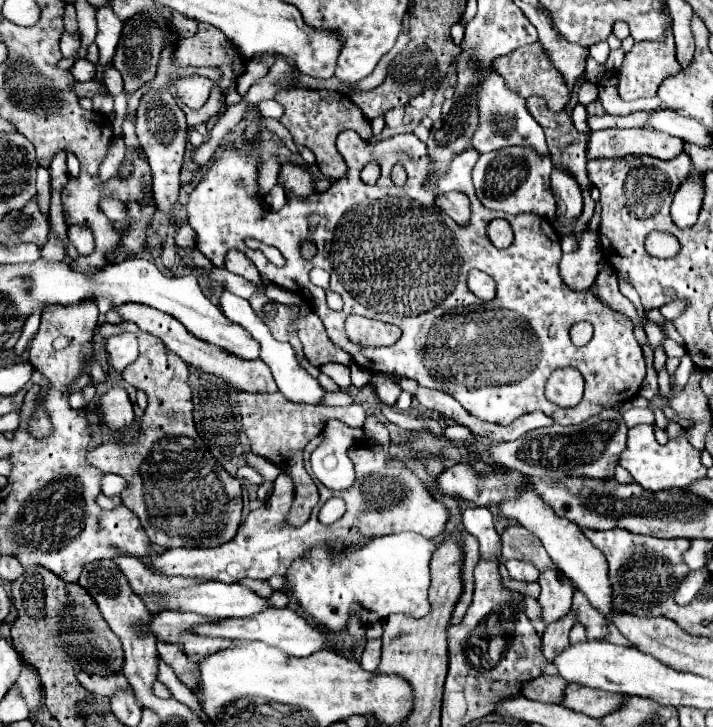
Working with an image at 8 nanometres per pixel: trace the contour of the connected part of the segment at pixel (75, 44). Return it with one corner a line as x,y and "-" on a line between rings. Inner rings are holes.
64,32
62,38
60,38
60,50
62,50
62,56
64,58
70,58
78,52
80,48
80,36
78,34
70,34
70,32

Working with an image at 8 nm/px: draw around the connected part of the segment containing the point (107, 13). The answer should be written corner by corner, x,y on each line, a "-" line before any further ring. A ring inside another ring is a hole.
100,6
100,8
96,8
96,22
98,22
96,46
100,50
100,60
96,64
94,80
102,82
104,80
104,68
106,68
106,64
110,64
112,52
116,50
116,40
120,38
122,20
112,12
110,6

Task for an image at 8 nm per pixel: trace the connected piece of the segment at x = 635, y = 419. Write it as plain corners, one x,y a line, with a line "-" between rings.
628,408
622,412
624,422
628,428
644,422
644,424
654,424
654,414
650,408

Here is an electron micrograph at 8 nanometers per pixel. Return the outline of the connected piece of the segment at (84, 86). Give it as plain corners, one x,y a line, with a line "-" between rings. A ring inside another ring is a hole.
78,82
76,84
76,94
82,98
92,98
92,96
96,96
96,94
100,94
100,92
104,92
104,88
98,84
98,82

